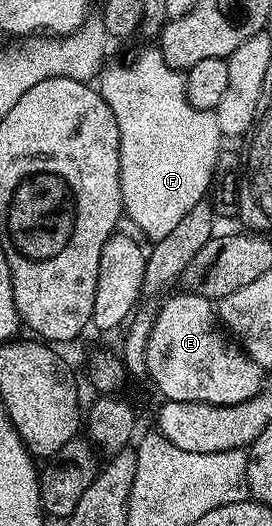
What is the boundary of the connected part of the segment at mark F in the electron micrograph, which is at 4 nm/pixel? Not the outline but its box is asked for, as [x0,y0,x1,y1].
[100,47,224,243]

